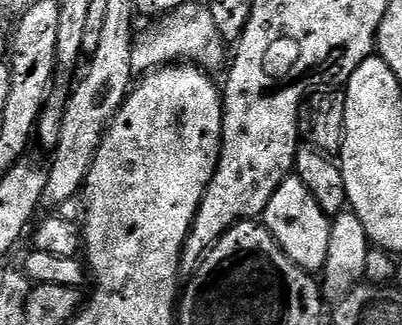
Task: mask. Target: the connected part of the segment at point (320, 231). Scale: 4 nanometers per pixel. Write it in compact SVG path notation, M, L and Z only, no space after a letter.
M297 176L286 178L284 184L276 188L272 200L268 200L268 208L262 213L261 221L270 235L278 241L282 251L300 269L307 272L325 271L331 219L316 202L316 196L312 196L312 192Z

